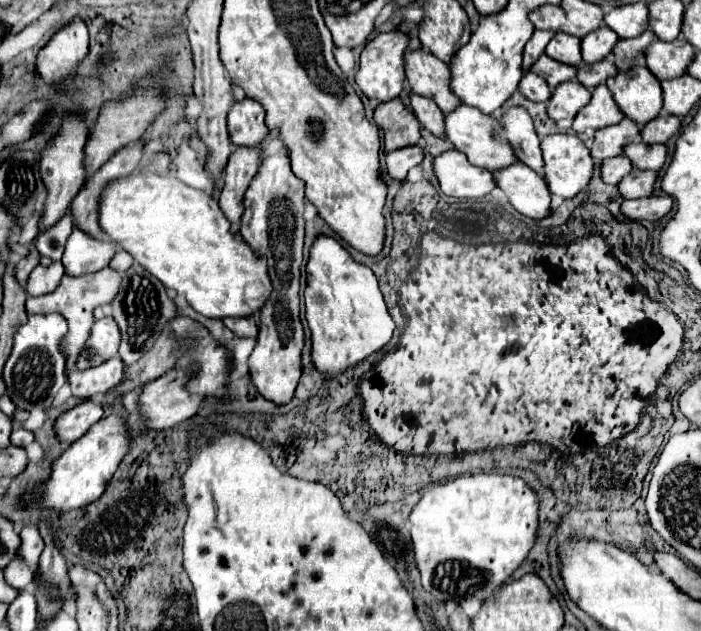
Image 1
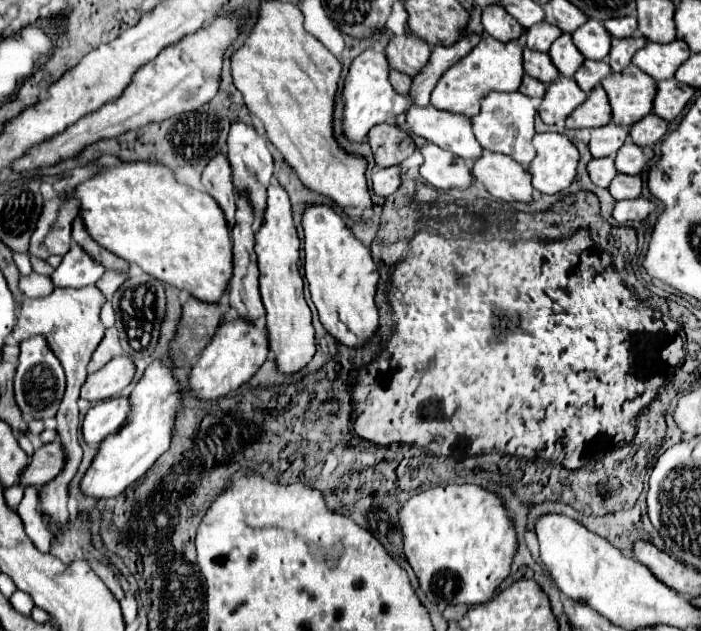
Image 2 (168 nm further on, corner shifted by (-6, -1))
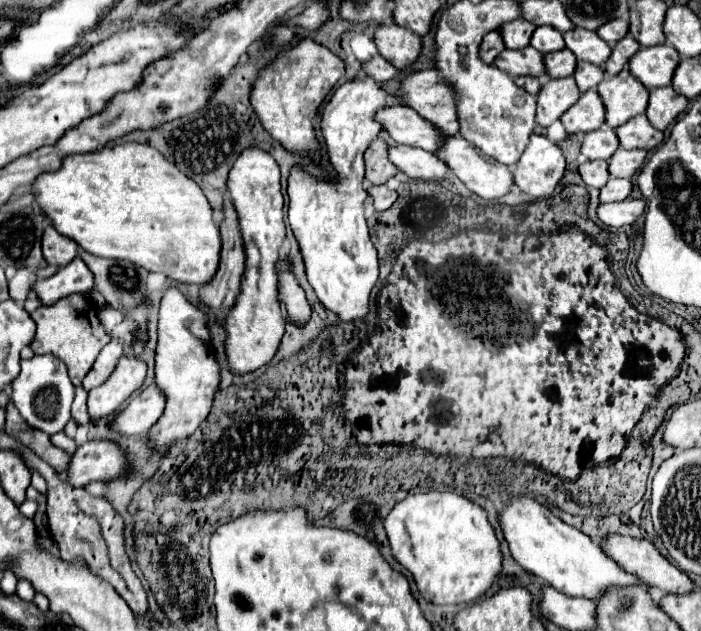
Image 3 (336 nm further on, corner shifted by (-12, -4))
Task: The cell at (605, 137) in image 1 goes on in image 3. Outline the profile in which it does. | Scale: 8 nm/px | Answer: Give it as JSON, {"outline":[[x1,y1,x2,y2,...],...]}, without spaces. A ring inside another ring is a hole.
{"outline":[[614,130,588,132,582,142,582,154,588,160,608,160,618,148,620,148,620,142,616,140]]}

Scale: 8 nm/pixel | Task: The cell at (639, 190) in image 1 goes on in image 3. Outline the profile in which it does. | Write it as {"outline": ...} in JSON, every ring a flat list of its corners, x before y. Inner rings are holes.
{"outline":[[610,178,608,184,600,190,600,202,622,202,630,198,632,182,622,178]]}

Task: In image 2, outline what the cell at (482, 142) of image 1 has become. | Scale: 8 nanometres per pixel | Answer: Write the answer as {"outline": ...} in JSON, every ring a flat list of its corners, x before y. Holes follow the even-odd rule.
{"outline":[[414,107,406,113,406,125,412,135,462,159,474,161,474,157,482,153,482,147,474,141,474,133,470,133,468,117,454,117,454,113,440,113,430,107]]}

